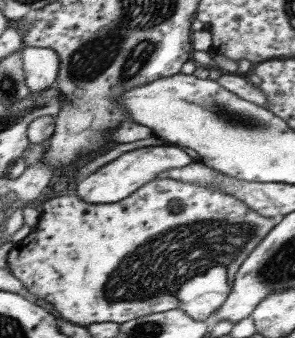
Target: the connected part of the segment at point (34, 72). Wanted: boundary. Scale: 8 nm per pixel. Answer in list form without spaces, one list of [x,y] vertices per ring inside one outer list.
[[[28,46],[23,49],[23,60],[26,83],[31,93],[56,85],[61,73],[61,56],[54,48]]]

